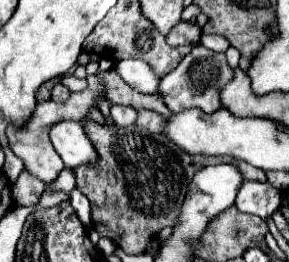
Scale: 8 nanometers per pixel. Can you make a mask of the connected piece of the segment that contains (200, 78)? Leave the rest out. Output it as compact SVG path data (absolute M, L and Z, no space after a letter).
M196 45L180 61L180 65L162 79L162 83L160 83L162 99L164 99L164 103L166 103L166 107L170 111L184 111L184 109L190 109L190 107L198 107L204 113L212 113L212 111L216 111L216 109L222 107L220 89L232 77L234 77L234 69L228 65L224 53L210 51L204 45Z

